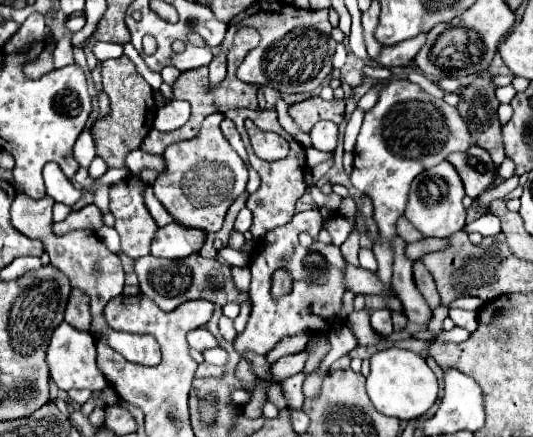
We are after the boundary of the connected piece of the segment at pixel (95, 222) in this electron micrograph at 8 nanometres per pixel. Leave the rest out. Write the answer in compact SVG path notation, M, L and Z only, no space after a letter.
M85 205L79 211L71 211L69 217L61 223L55 223L55 233L63 235L75 229L89 229L89 231L97 231L103 227L103 213L95 207L95 205Z

